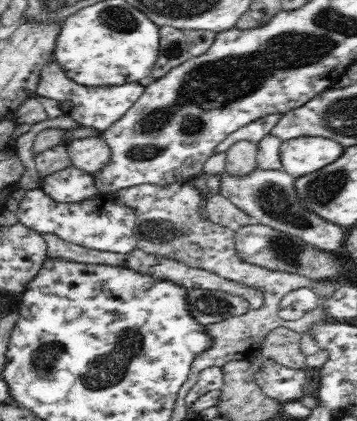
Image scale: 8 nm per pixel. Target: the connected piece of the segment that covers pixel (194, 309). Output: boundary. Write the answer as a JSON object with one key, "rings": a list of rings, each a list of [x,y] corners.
{"rings":[[[188,289],[188,309],[194,319],[203,325],[221,323],[224,319],[236,318],[252,310],[251,304],[241,296],[202,289]]]}

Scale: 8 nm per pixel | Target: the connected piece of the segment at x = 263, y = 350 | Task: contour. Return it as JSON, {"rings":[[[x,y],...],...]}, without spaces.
{"rings":[[[284,327],[268,333],[257,353],[286,367],[305,366],[305,355],[300,351],[300,333]]]}

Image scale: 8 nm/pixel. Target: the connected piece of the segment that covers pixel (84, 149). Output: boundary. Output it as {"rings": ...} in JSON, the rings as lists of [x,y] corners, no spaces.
{"rings":[[[90,136],[65,144],[72,164],[87,173],[98,172],[110,160],[111,148],[102,137]]]}

